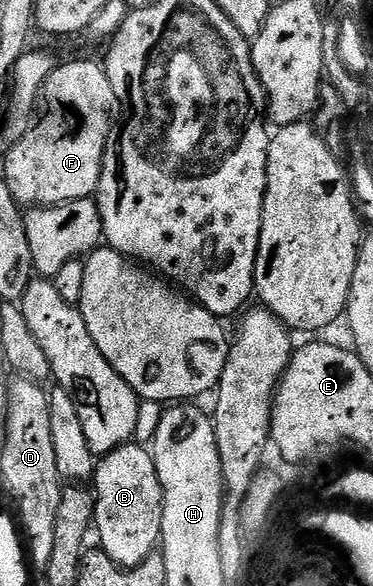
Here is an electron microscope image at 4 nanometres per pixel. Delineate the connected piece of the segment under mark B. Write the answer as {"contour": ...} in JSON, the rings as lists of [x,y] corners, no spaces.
{"contour":[[[130,442],[113,452],[104,455],[94,469],[92,479],[93,493],[95,495],[95,532],[99,534],[100,549],[110,556],[119,566],[131,569],[146,556],[152,553],[162,539],[161,516],[163,515],[163,489],[160,478],[156,475],[155,460],[150,451],[145,447]]]}

